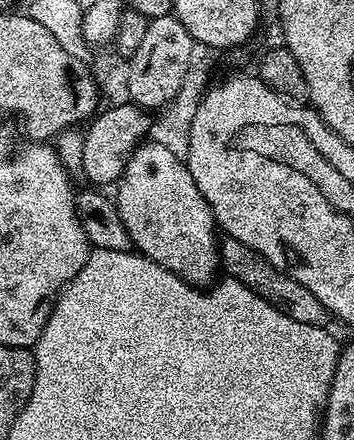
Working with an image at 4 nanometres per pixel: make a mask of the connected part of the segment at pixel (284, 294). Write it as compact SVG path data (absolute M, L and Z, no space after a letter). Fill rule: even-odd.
M224 235L219 240L219 262L222 271L230 279L249 286L249 290L253 290L253 294L261 294L261 298L265 298L265 302L277 306L286 316L293 318L296 322L305 322L305 326L317 326L318 328L324 327L328 323L326 320L329 320L329 314L325 310L325 306L321 306L321 302L317 302L316 296L310 290L305 290L305 286L301 286L301 282L289 278L289 274L277 270L277 266L273 266L273 262L269 262L261 254L257 254L257 250L245 246L245 242L237 242L237 238Z

